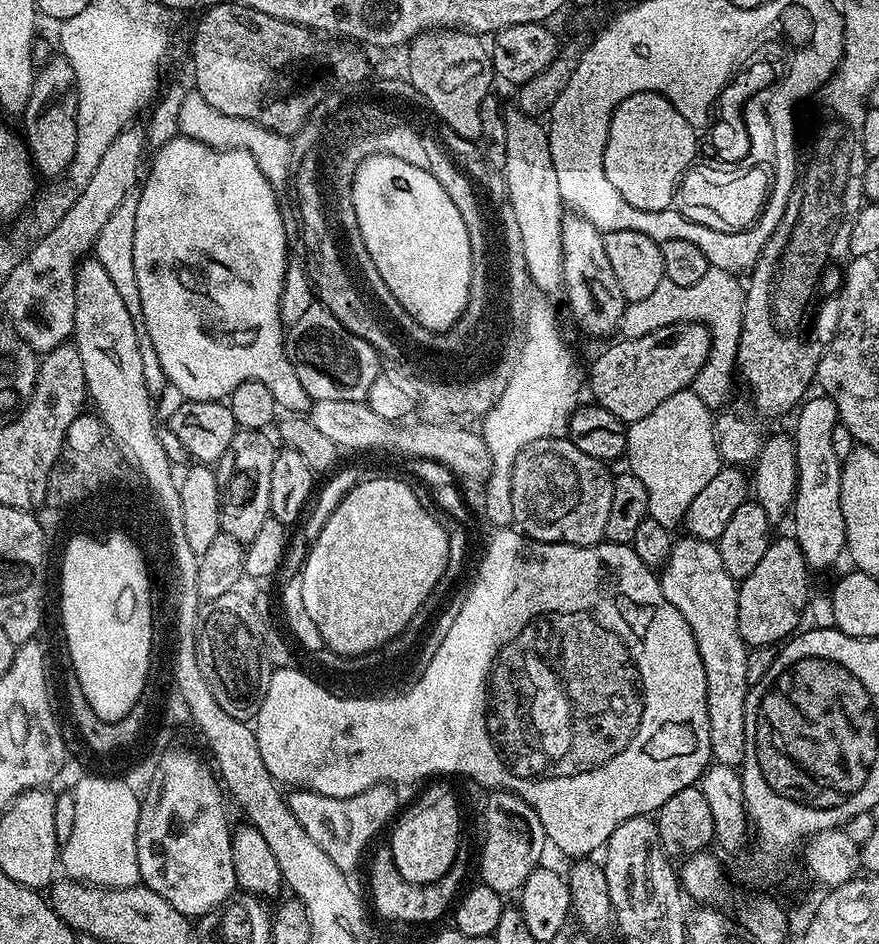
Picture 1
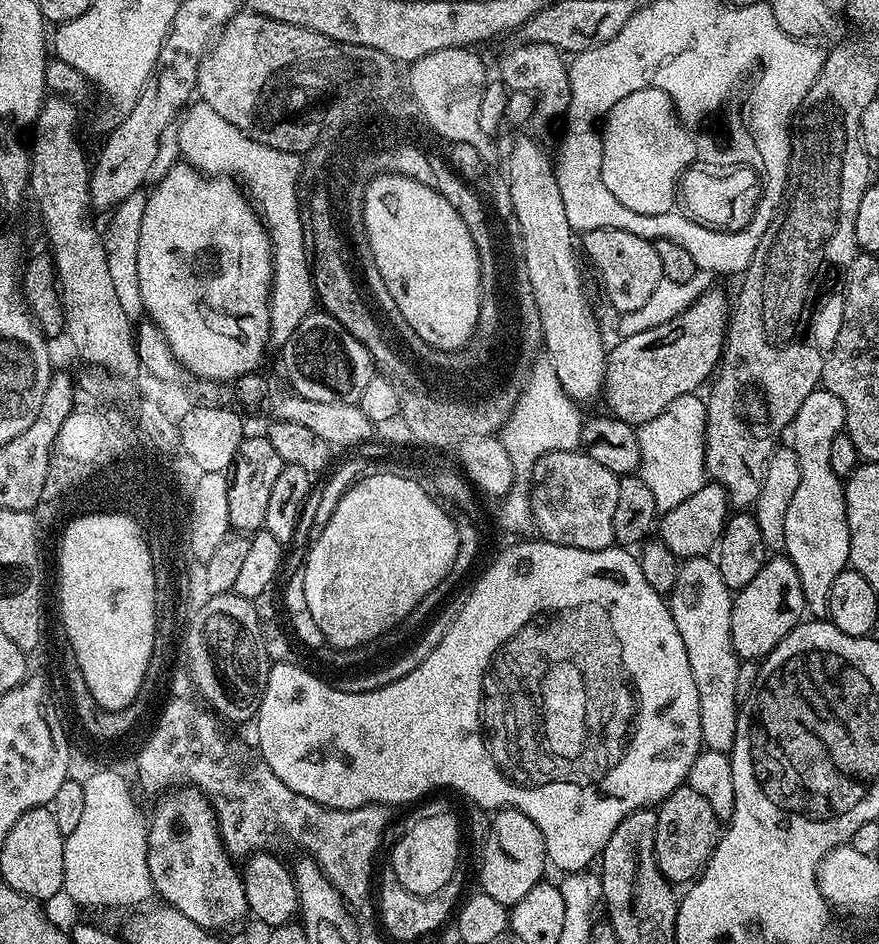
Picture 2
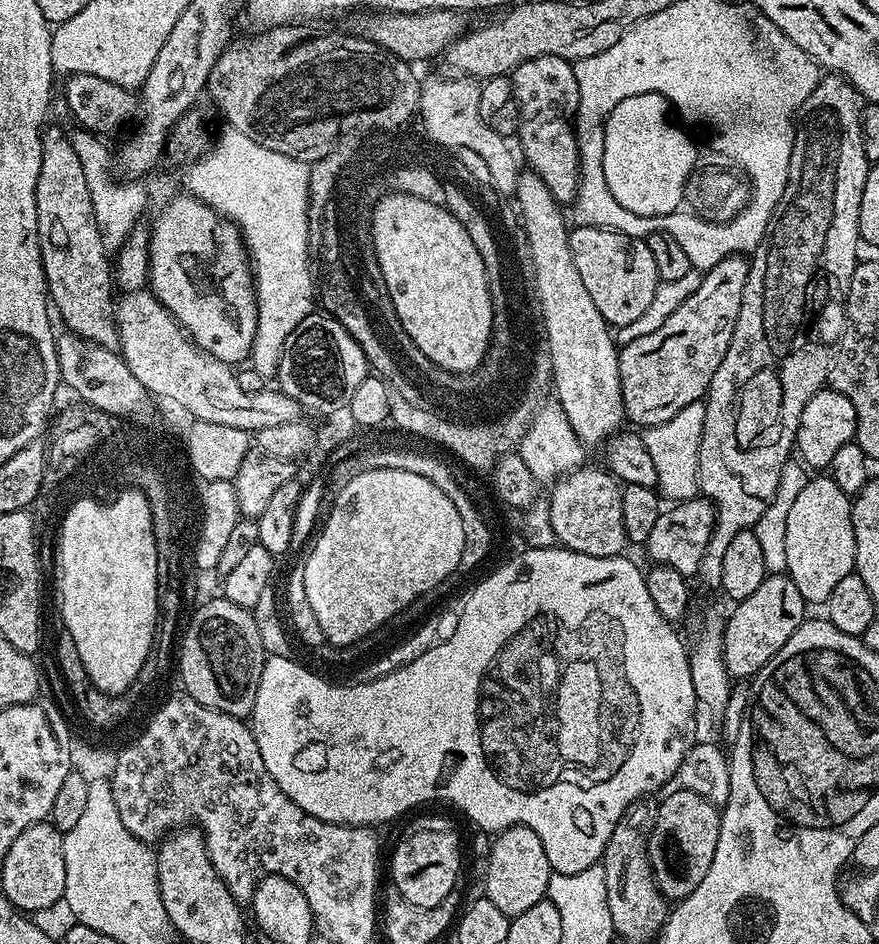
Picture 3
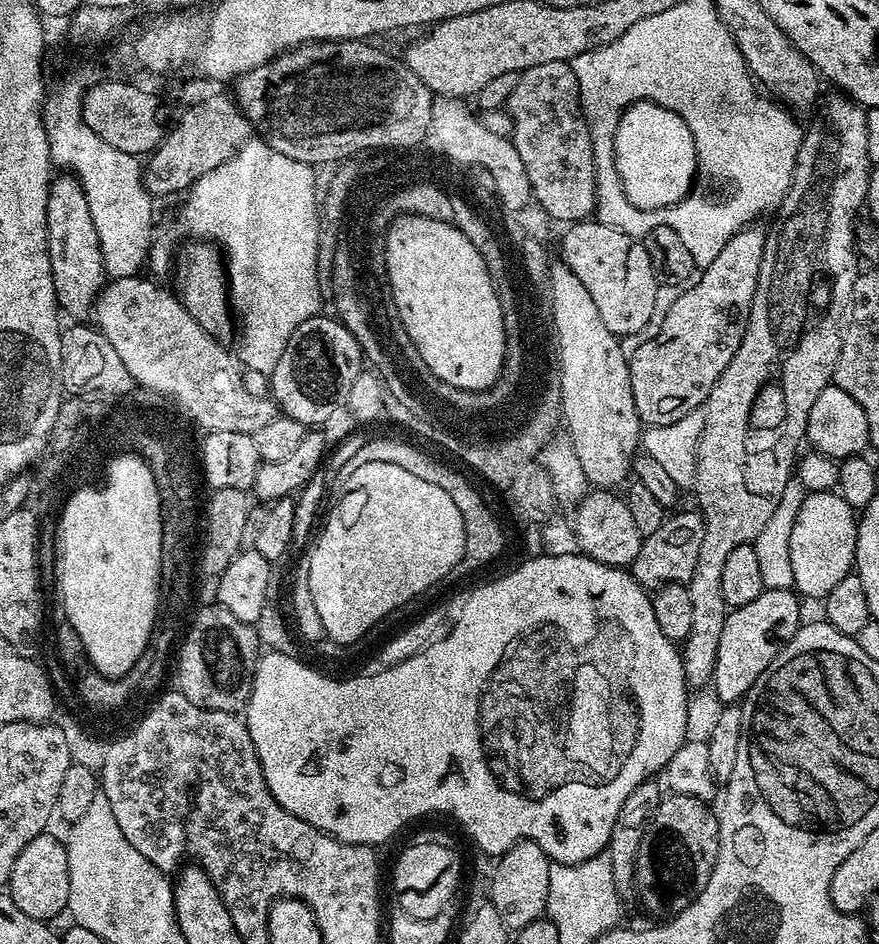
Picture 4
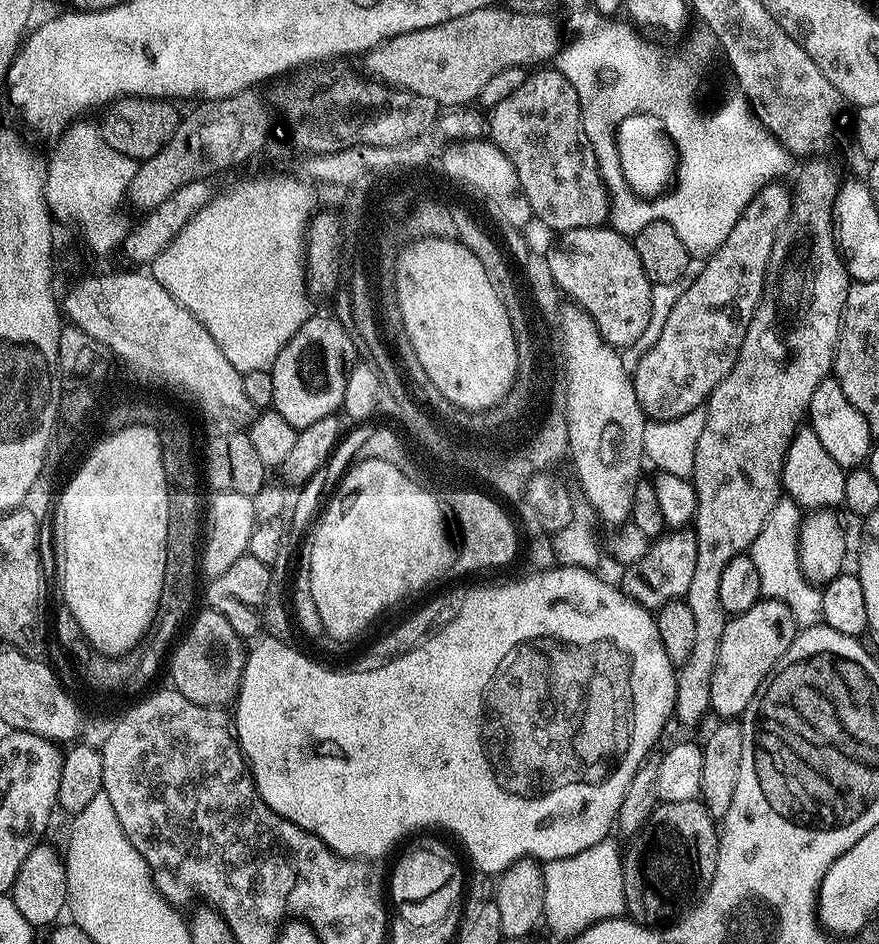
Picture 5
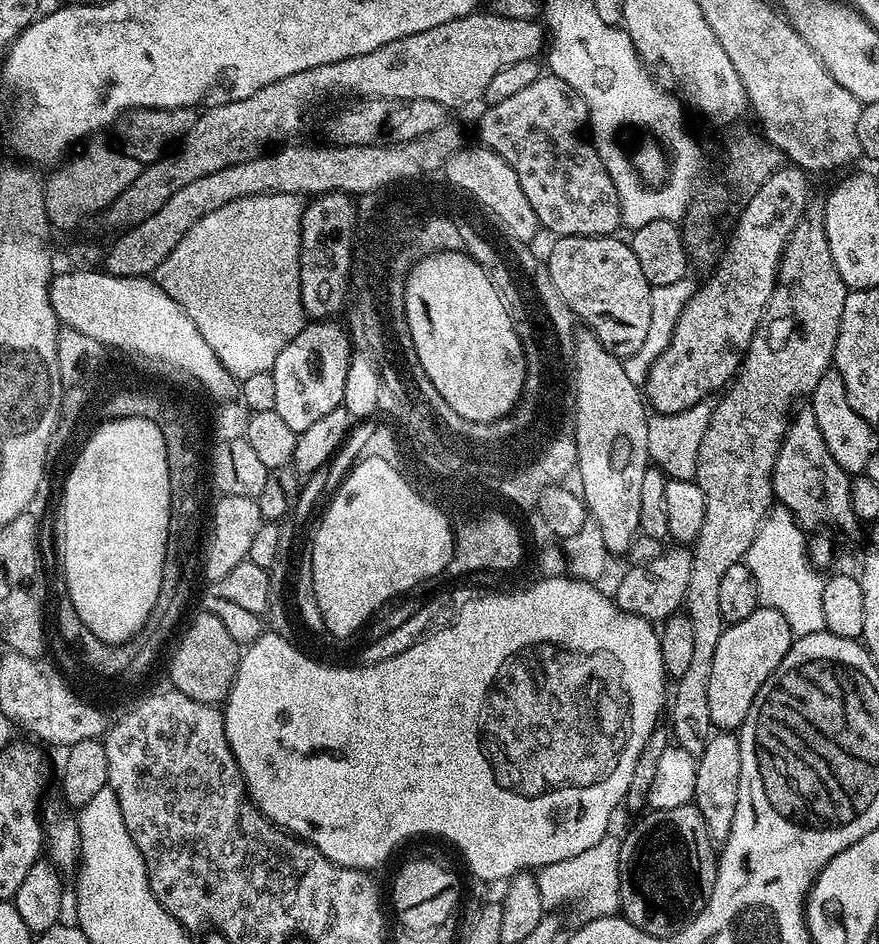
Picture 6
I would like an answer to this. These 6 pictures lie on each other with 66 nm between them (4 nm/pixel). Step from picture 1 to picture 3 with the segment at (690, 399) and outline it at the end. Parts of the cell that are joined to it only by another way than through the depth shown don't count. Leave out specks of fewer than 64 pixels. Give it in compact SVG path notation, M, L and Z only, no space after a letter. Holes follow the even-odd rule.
M695 400L690 402L690 406L682 406L682 410L678 410L678 414L670 418L670 422L662 422L653 428L643 429L642 435L646 442L646 450L650 450L654 471L658 474L656 488L665 501L692 500L698 494L700 487L698 450L702 442L702 426L705 422L704 400Z

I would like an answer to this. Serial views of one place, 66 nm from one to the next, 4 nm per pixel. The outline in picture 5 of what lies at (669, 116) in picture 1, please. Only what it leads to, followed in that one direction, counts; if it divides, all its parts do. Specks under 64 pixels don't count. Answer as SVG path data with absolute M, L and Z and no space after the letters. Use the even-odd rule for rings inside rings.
M636 113L625 118L617 128L616 145L623 178L637 196L655 198L669 189L678 172L679 153L656 115Z

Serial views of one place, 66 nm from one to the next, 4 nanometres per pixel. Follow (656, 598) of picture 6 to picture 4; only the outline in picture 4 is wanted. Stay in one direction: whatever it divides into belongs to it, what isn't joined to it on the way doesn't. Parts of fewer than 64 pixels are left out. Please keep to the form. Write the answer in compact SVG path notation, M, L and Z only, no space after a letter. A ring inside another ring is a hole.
M696 510L675 512L664 519L662 526L658 526L654 534L641 539L638 558L634 558L630 566L632 577L645 590L657 590L668 583L683 584L694 574L694 566L698 566L698 550L702 550L704 517Z

